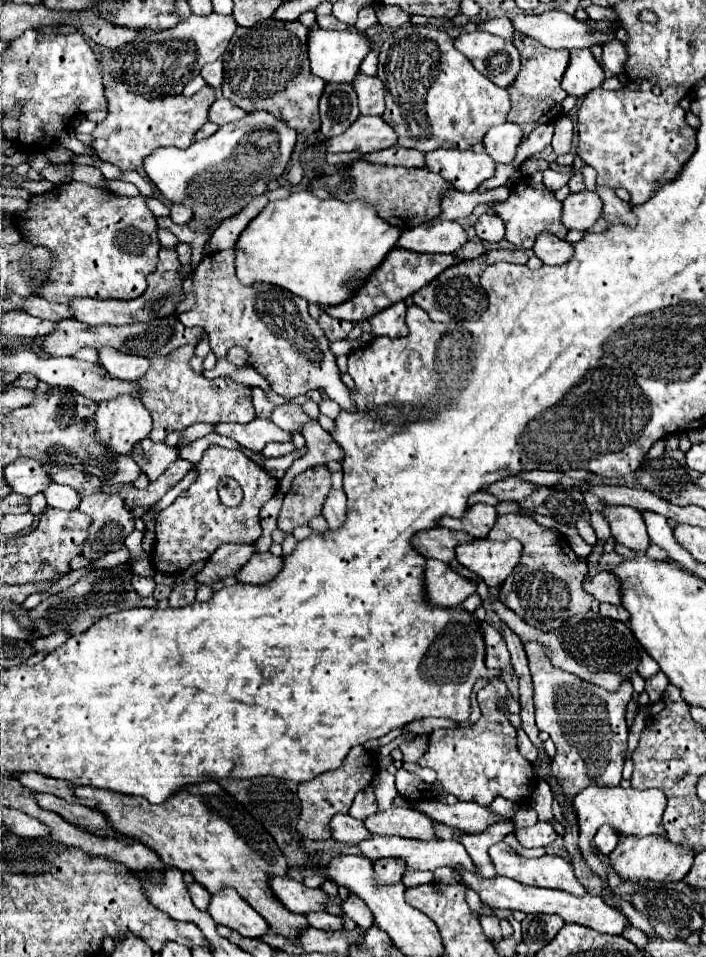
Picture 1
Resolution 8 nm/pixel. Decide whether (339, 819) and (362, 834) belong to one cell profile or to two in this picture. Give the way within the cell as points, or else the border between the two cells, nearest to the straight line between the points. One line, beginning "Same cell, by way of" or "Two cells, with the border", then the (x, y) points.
Same cell, by way of (348, 833)

